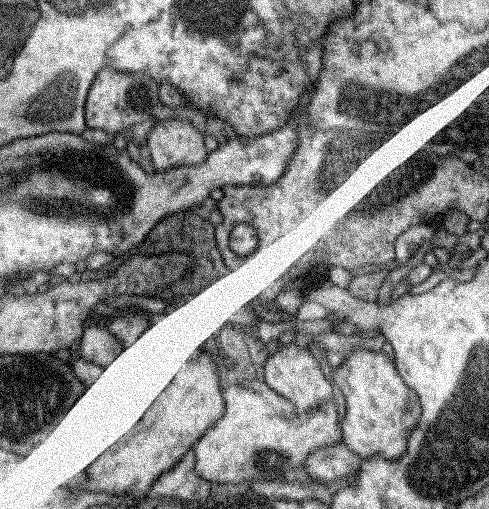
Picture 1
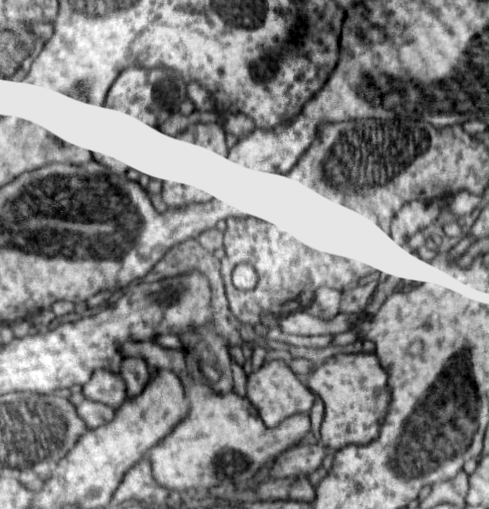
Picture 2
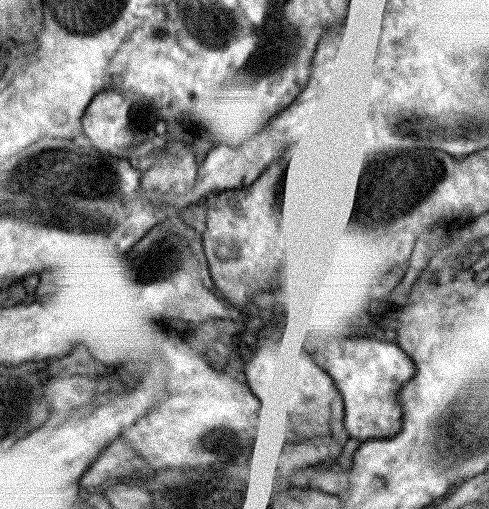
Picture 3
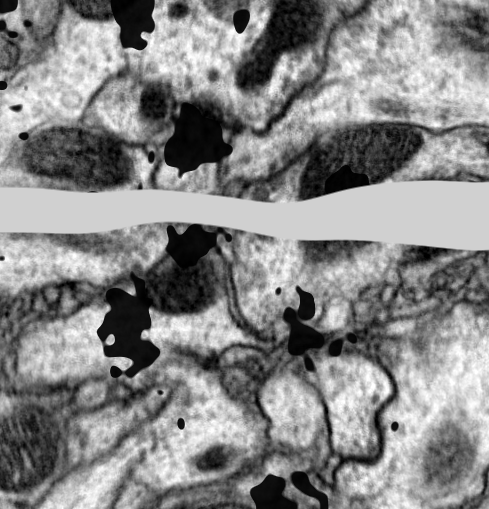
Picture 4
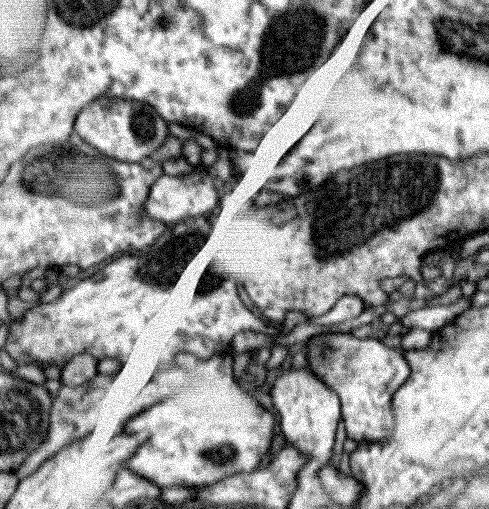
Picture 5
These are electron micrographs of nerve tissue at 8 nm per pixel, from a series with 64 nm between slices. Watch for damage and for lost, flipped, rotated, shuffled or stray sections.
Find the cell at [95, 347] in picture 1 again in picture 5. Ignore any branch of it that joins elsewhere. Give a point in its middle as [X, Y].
[80, 371]

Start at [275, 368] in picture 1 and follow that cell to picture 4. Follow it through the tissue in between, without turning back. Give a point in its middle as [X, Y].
[296, 410]

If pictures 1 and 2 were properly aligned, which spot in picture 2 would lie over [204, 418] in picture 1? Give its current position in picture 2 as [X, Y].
[173, 419]

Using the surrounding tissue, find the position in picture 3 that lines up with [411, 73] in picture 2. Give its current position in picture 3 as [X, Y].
[420, 102]

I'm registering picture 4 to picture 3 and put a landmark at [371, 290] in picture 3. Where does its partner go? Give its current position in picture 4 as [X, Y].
[354, 305]

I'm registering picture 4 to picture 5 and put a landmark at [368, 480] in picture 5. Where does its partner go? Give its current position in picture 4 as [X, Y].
[354, 496]

